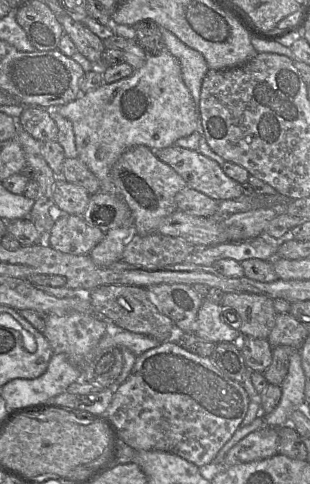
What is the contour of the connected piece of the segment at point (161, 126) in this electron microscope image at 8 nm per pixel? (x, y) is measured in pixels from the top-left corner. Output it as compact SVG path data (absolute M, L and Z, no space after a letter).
M167 50L156 56L148 56L143 66L136 69L131 76L111 84L104 83L88 93L81 93L75 100L51 111L59 113L72 123L78 159L98 178L101 192L110 194L117 194L112 168L126 150L135 146L165 149L173 146L178 139L188 137L196 131L193 97L183 81L178 60Z

